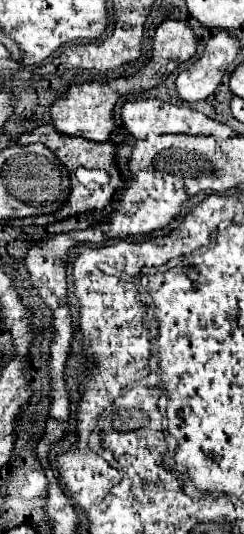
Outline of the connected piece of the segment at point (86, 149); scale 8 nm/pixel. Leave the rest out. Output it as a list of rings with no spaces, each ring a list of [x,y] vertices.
[[[50,124],[38,126],[32,132],[18,136],[18,144],[32,144],[32,142],[42,142],[46,148],[50,148],[70,172],[80,166],[116,170],[112,142],[92,142],[84,138],[62,136]]]

